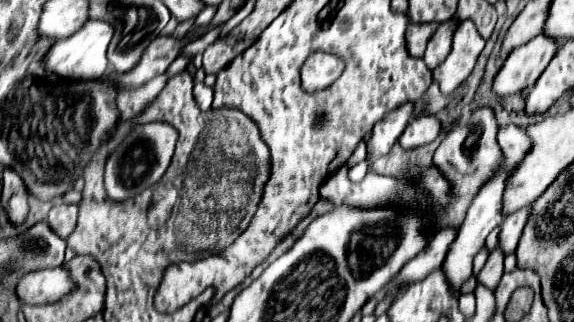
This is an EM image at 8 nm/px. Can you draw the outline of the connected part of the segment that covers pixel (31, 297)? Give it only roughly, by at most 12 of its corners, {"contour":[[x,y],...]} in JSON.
{"contour":[[62,266],[24,274],[22,304],[52,304],[72,290]]}

